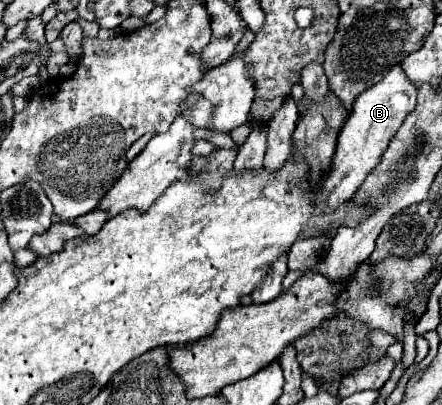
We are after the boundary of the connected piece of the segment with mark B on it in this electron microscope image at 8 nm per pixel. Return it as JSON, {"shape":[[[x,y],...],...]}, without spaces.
{"shape":[[[401,65],[391,67],[389,73],[381,79],[381,83],[365,89],[353,101],[353,109],[337,141],[333,165],[323,181],[321,203],[329,205],[341,203],[357,191],[357,187],[365,181],[365,175],[379,163],[385,147],[389,145],[389,139],[397,133],[403,119],[413,111],[415,103],[417,103],[417,87],[413,87],[413,83],[401,71]]]}

